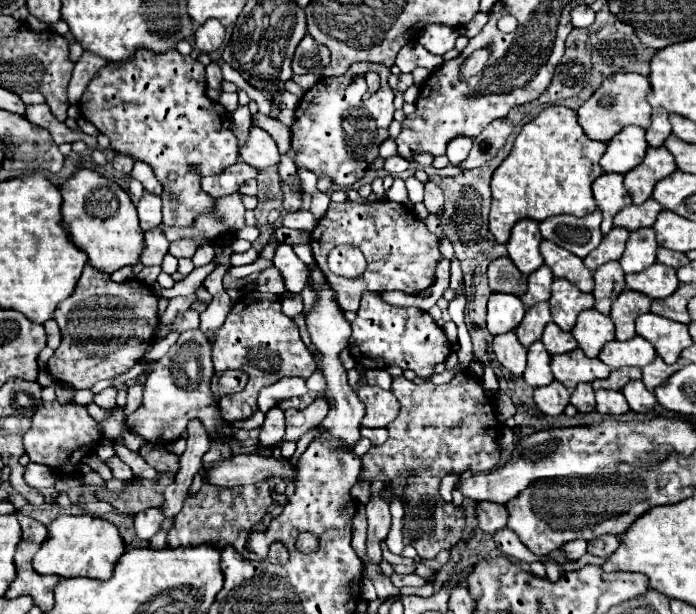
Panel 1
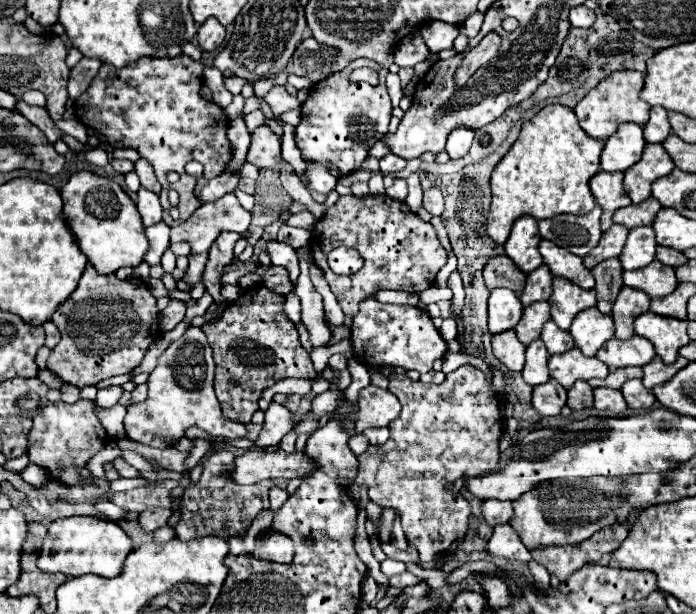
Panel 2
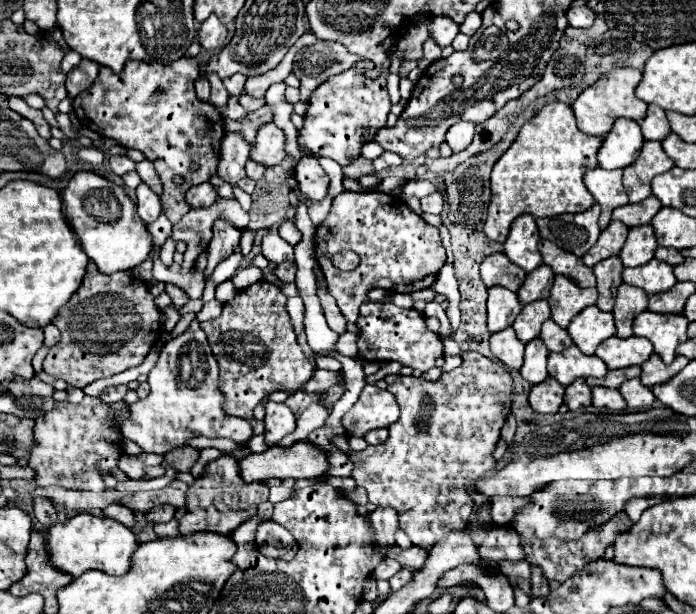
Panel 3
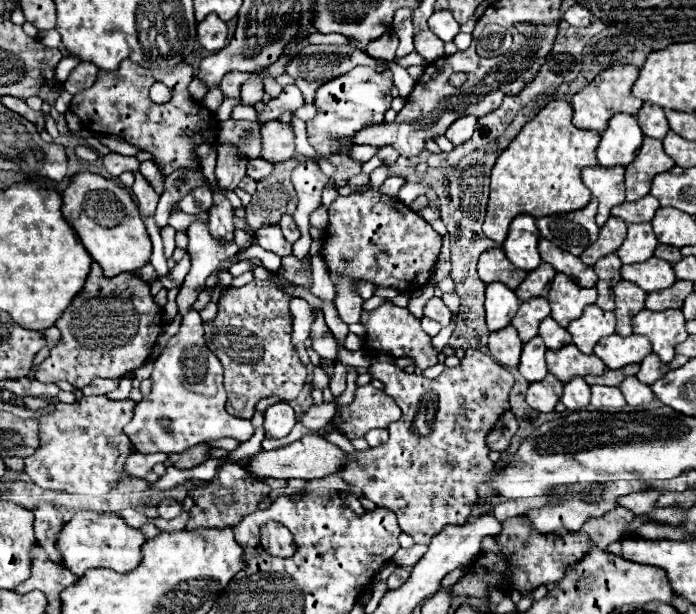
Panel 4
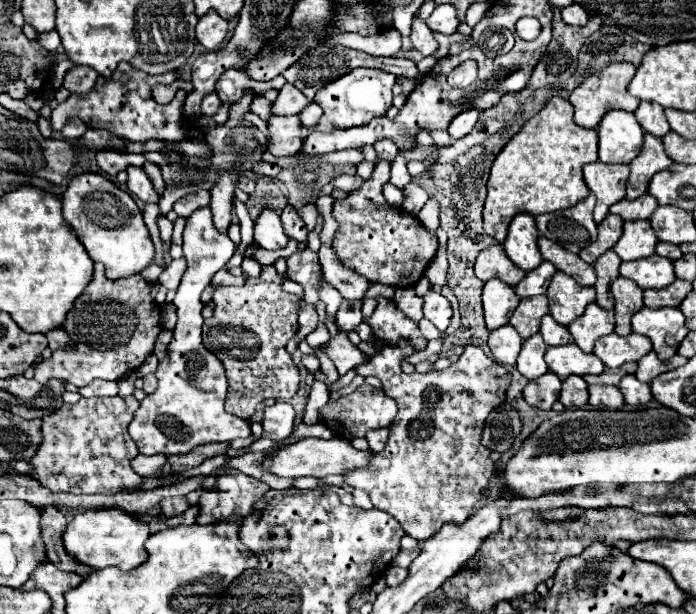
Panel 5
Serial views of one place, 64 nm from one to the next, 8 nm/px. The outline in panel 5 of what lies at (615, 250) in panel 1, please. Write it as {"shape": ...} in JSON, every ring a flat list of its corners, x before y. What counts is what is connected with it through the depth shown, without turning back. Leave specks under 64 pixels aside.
{"shape":[[608,214,606,220,598,224,598,238,590,246,580,250,580,258,588,264,594,264,596,258,606,250,610,250,616,244,616,240,622,236,622,224,624,220,620,216]]}

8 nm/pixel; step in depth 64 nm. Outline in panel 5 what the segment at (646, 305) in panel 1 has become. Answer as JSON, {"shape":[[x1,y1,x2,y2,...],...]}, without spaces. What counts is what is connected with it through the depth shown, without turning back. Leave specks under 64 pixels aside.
{"shape":[[618,276,612,282,612,294,616,300,614,312,616,312,616,334,628,336,630,334,630,318,636,314,644,302,642,302,642,290,638,288,636,282]]}

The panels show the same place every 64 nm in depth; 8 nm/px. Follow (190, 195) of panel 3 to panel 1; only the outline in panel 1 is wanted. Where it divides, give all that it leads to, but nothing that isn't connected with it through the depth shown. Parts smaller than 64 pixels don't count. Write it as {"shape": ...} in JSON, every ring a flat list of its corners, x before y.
{"shape":[[236,162,232,166,228,166,222,174,216,174,216,176,208,176,208,178,202,178,200,180,200,186,202,190,212,196,212,198,222,198,226,194,232,194,232,192,238,192,238,188,250,180,250,178,256,178,258,176,258,170,252,168,250,164,244,164,244,162]]}

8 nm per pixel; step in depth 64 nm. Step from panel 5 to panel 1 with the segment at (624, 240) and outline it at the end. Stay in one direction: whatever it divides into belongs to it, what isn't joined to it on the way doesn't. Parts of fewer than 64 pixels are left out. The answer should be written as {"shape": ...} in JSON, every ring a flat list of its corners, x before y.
{"shape":[[638,228,630,232,630,238,626,242,626,250,620,258,620,266,626,274,630,272,642,272,650,264,656,262,656,238,652,228]]}

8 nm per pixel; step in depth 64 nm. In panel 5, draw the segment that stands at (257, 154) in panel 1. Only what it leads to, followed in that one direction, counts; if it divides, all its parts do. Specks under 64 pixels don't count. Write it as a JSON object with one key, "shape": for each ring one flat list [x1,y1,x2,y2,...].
{"shape":[[298,114,292,116,272,116,268,120,270,144,268,152,278,156,292,156,302,146,302,122]]}

